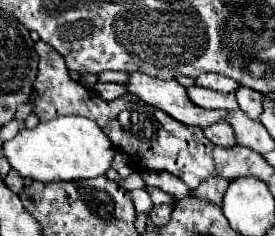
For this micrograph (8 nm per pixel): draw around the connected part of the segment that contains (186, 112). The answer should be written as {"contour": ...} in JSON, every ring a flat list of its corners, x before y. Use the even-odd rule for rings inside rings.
{"contour":[[132,73,124,87,144,103,162,109,184,125,208,127,210,123,226,119,226,111,206,111,202,107,194,107,186,95,186,89,176,79,162,81,144,73]]}

